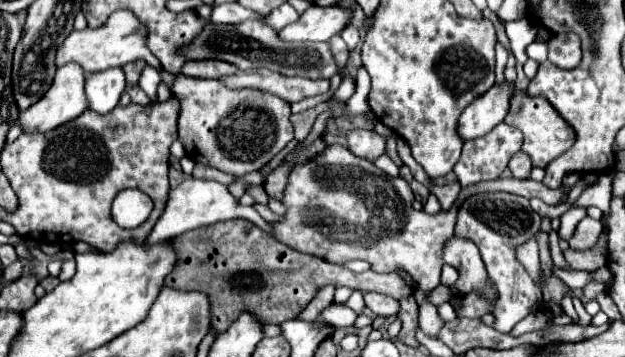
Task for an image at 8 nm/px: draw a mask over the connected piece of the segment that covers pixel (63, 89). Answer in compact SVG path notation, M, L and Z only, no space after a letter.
M69 63L69 65L59 67L55 73L55 79L53 79L53 85L45 93L45 97L41 97L41 101L37 101L35 105L31 105L23 113L19 113L17 125L23 129L23 133L47 133L59 125L73 121L75 117L79 117L87 109L83 85L85 85L85 75L77 63Z

